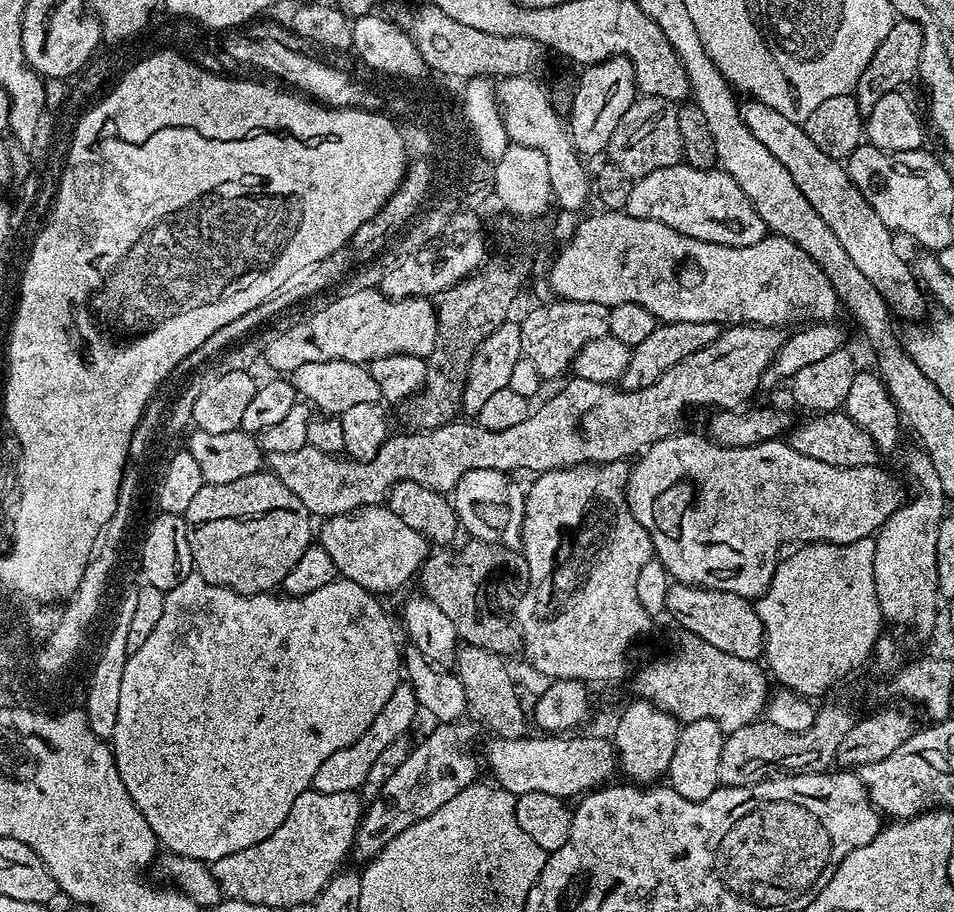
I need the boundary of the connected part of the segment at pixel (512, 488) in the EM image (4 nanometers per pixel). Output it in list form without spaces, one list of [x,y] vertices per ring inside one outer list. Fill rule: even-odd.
[[[470,470],[458,478],[458,486],[450,493],[452,508],[461,529],[468,531],[473,540],[485,540],[487,544],[503,544],[513,550],[521,547],[520,531],[524,521],[525,489],[519,479],[498,470]]]

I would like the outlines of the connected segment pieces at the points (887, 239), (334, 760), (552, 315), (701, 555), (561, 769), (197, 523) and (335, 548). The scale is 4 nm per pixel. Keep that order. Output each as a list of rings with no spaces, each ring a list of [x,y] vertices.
[[[751,98],[745,99],[739,107],[750,133],[770,150],[770,154],[774,154],[774,158],[778,158],[778,162],[782,162],[782,166],[786,166],[786,170],[790,170],[790,178],[798,182],[798,190],[806,194],[806,200],[810,206],[814,206],[814,210],[818,210],[822,222],[834,230],[834,238],[842,242],[842,247],[850,254],[850,262],[854,262],[854,266],[858,266],[858,270],[870,278],[870,282],[884,296],[889,309],[897,317],[914,315],[926,301],[917,273],[910,267],[909,261],[907,264],[900,257],[892,241],[895,240],[894,234],[886,222],[874,214],[874,206],[866,202],[862,190],[858,190],[856,183],[850,179],[847,167],[841,161],[830,158],[826,150],[818,150],[810,134],[806,134],[803,127],[790,118],[778,114],[778,110],[770,110],[765,104]]]
[[[402,682],[394,690],[394,694],[390,694],[390,702],[386,702],[382,710],[378,710],[378,718],[370,722],[366,734],[362,734],[362,738],[358,738],[350,746],[334,750],[334,754],[330,754],[330,758],[326,758],[322,766],[318,766],[312,779],[312,788],[322,794],[342,794],[363,789],[366,774],[370,774],[370,766],[374,766],[378,754],[382,754],[382,750],[386,750],[390,742],[409,735],[407,732],[411,730],[412,723],[416,720],[416,712],[418,713],[418,705],[415,692],[409,683]]]
[[[557,299],[555,303],[536,308],[525,320],[519,321],[524,356],[530,358],[530,362],[534,362],[542,378],[567,373],[571,369],[574,358],[582,350],[582,346],[586,346],[586,342],[609,335],[608,305],[561,299]]]
[[[680,430],[662,438],[644,449],[628,474],[630,510],[646,534],[650,534],[655,559],[666,566],[673,581],[682,584],[722,590],[755,601],[774,578],[783,544],[849,544],[867,540],[906,499],[905,485],[876,464],[853,468],[830,466],[798,454],[784,438],[731,448],[704,436]]]
[[[528,734],[521,740],[490,739],[484,748],[484,756],[482,752],[482,760],[487,771],[488,768],[492,771],[491,779],[499,787],[515,797],[537,792],[576,798],[607,785],[613,779],[612,771],[617,771],[618,757],[611,739],[572,734],[569,740],[562,740],[564,738],[556,734],[540,735]]]
[[[268,470],[246,474],[246,478],[237,478],[234,482],[203,484],[191,499],[183,517],[195,575],[243,596],[258,596],[279,589],[294,562],[302,558],[314,540],[314,520],[306,506],[302,506],[302,502],[298,502],[298,498],[294,498],[294,494],[290,494],[280,479]]]
[[[371,504],[369,508],[359,508],[341,516],[329,516],[318,528],[318,543],[330,554],[337,573],[350,582],[358,582],[366,591],[373,594],[380,592],[396,592],[408,579],[415,577],[420,567],[430,555],[430,542],[418,530],[410,530],[398,514],[394,514],[387,506]]]

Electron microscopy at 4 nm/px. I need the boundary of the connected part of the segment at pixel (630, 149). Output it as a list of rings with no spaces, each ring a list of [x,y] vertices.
[[[637,95],[630,110],[626,110],[618,126],[614,126],[614,134],[610,134],[607,159],[633,178],[681,163],[684,160],[684,143],[678,130],[676,109],[677,105],[666,97]]]

